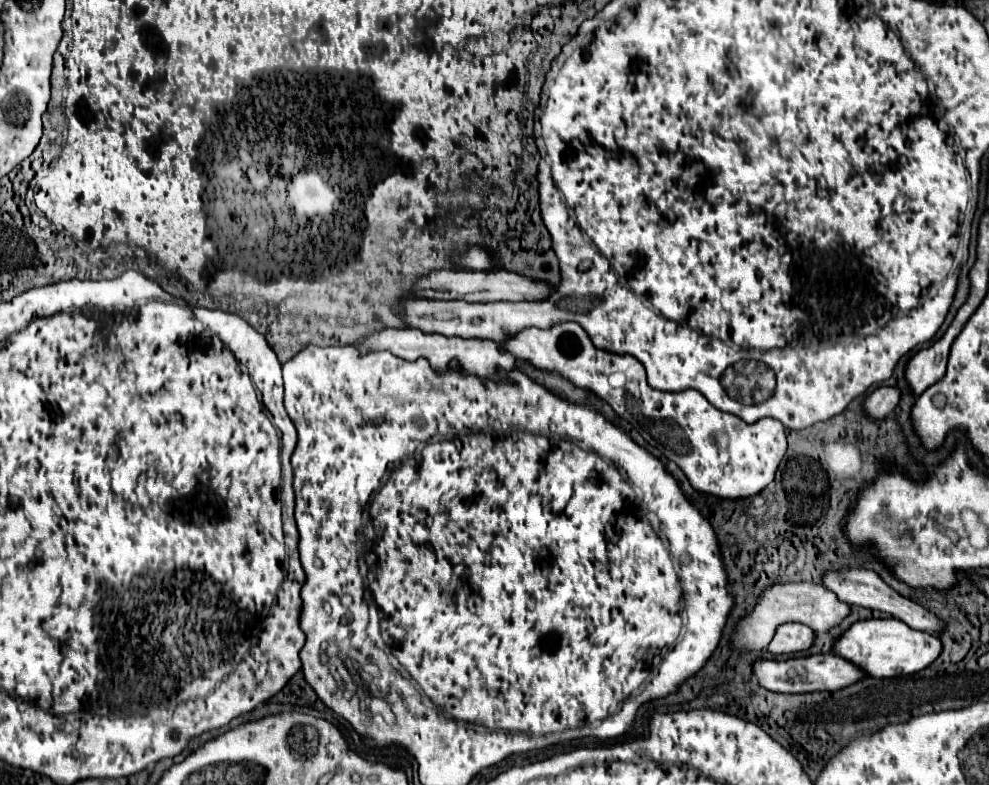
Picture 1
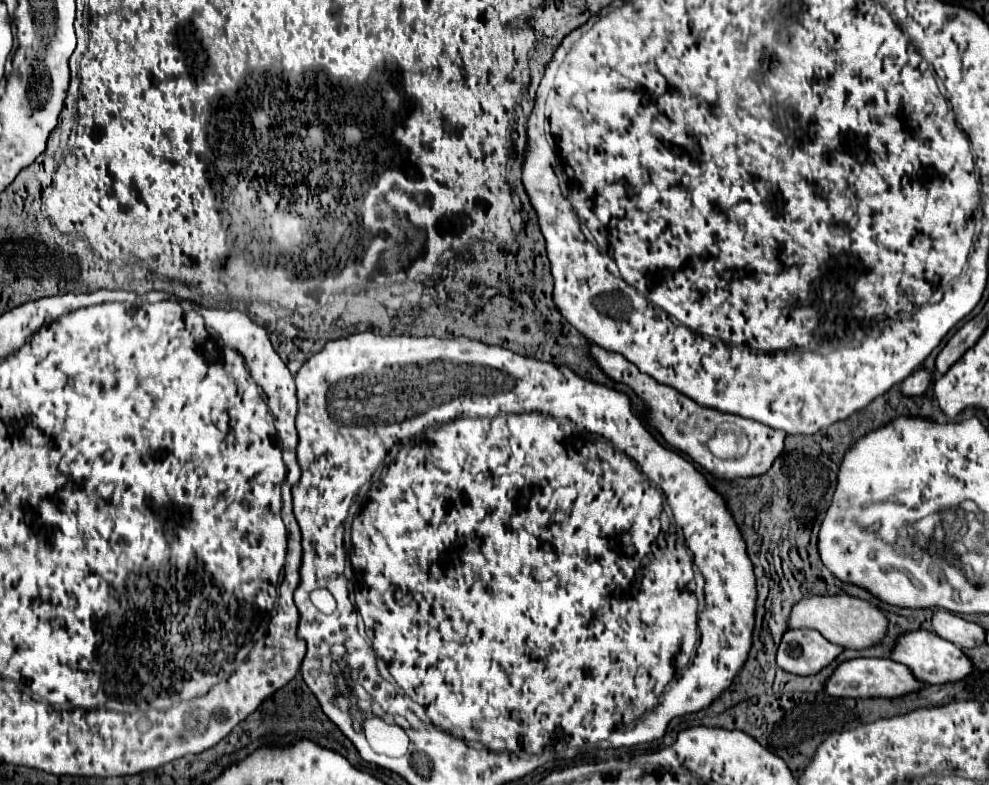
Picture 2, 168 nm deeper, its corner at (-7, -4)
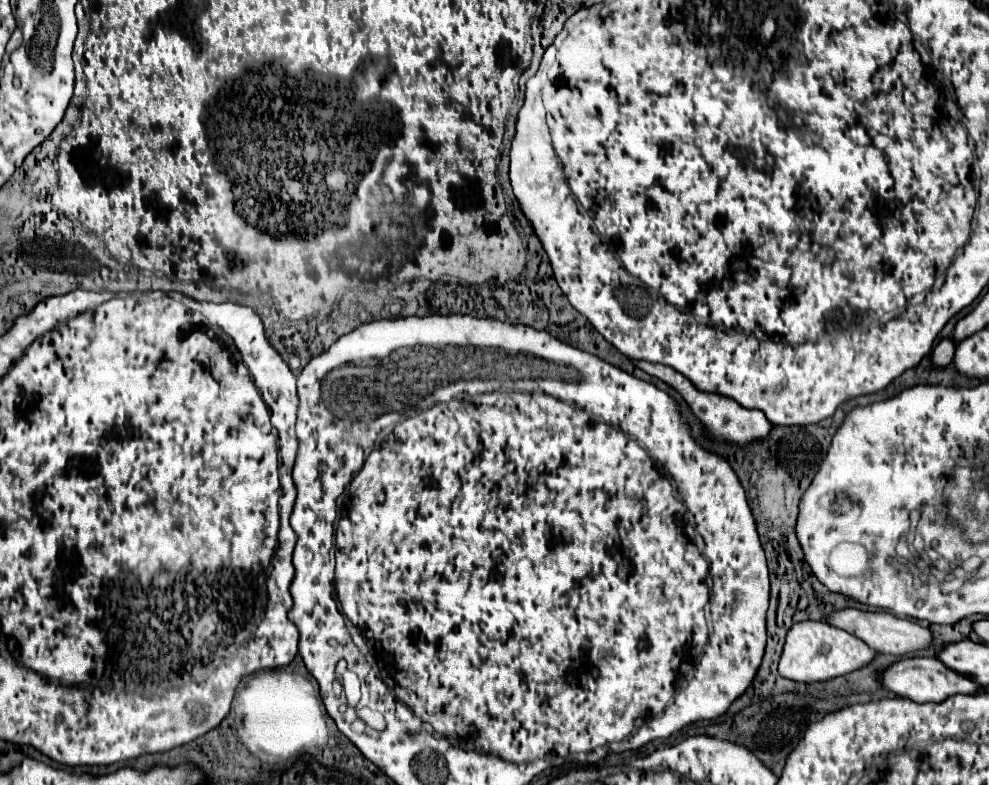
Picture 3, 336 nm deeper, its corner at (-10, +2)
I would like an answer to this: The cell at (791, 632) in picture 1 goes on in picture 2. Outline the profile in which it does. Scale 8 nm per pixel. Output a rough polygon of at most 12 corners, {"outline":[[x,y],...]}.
{"outline":[[788,630],[778,668],[812,676],[830,666],[842,646],[818,630]]}

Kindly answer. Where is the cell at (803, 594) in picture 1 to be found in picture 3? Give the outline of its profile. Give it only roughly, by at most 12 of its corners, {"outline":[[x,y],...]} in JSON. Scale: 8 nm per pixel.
{"outline":[[835,610],[837,626],[869,648],[903,656],[929,646],[931,632],[889,612]]}

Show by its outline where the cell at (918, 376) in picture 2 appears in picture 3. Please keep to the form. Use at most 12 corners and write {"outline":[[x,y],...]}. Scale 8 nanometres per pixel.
{"outline":[[941,340],[931,352],[931,364],[945,368],[953,360],[955,344]]}

